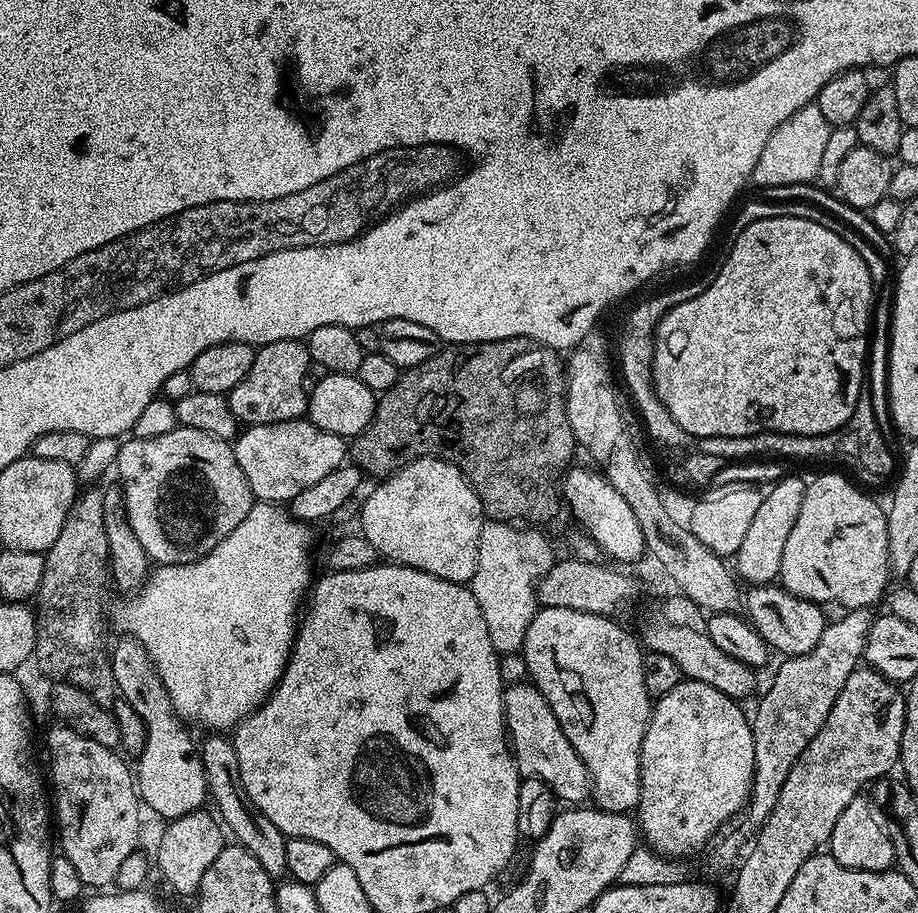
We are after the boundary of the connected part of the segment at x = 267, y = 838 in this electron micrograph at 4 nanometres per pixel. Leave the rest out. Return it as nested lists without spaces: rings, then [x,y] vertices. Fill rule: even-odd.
[[[208,734],[204,740],[204,745],[199,745],[198,751],[200,761],[206,774],[208,783],[208,795],[211,803],[216,803],[215,811],[222,821],[223,827],[230,833],[231,839],[240,847],[246,849],[274,878],[284,878],[288,876],[286,866],[286,837],[254,802],[250,802],[250,794],[246,794],[246,786],[242,786],[242,773],[238,771],[238,754],[234,754],[234,746],[231,739],[224,734]]]

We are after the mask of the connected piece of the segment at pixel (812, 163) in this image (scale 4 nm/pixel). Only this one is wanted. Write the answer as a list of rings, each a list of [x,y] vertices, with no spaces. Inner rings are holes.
[[[815,102],[797,110],[782,126],[770,134],[758,166],[754,166],[751,183],[760,188],[777,188],[783,184],[806,184],[816,180],[818,166],[822,166],[822,153],[826,151],[826,138],[830,125]]]

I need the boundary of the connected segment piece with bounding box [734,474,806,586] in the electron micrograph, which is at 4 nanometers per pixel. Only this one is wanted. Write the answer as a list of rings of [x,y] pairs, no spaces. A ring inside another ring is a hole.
[[[785,474],[767,489],[769,492],[765,491],[761,495],[758,511],[754,513],[754,519],[750,521],[750,527],[742,537],[742,546],[738,546],[734,557],[735,575],[745,585],[771,584],[779,577],[782,550],[786,546],[790,529],[794,526],[794,522],[798,522],[805,487],[805,477]]]

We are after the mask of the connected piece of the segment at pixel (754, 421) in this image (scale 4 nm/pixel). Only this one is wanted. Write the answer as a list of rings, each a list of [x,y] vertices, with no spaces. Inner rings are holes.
[[[799,214],[767,216],[758,222],[750,222],[750,226],[739,229],[735,234],[736,241],[733,242],[720,273],[708,280],[706,290],[669,309],[656,328],[652,376],[657,396],[669,411],[677,429],[681,433],[689,432],[695,438],[741,436],[759,432],[799,436],[830,434],[842,427],[850,414],[854,414],[854,406],[862,395],[863,388],[860,387],[864,384],[864,360],[866,364],[870,356],[870,321],[874,316],[874,285],[870,270],[866,270],[862,258],[856,253],[854,246],[846,242],[846,238],[838,238],[838,234],[826,230],[826,226],[818,226],[818,222],[810,222]]]

